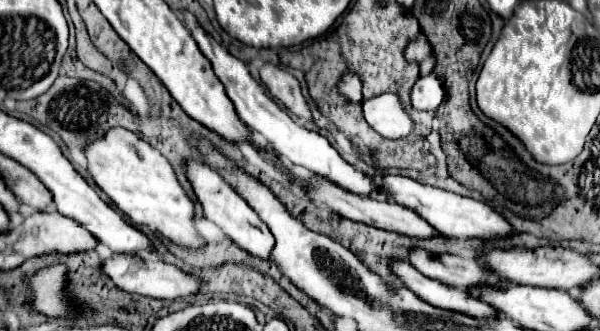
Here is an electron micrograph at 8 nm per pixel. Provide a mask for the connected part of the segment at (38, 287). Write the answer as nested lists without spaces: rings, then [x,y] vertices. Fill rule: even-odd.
[[[53,265],[49,269],[39,271],[27,283],[33,289],[33,309],[45,315],[69,315],[69,303],[65,303],[67,295],[63,291],[65,287],[65,265]]]

